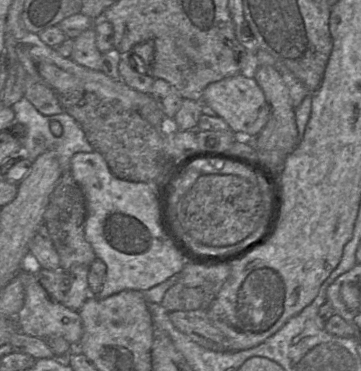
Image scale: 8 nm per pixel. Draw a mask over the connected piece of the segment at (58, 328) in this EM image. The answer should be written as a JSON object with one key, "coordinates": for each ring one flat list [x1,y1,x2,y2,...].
{"coordinates":[[21,269,16,276,24,288,24,304,17,316,19,331,42,339,54,335,61,336,73,347,78,347,83,335,82,320,79,313,53,300,39,283,37,272]]}

